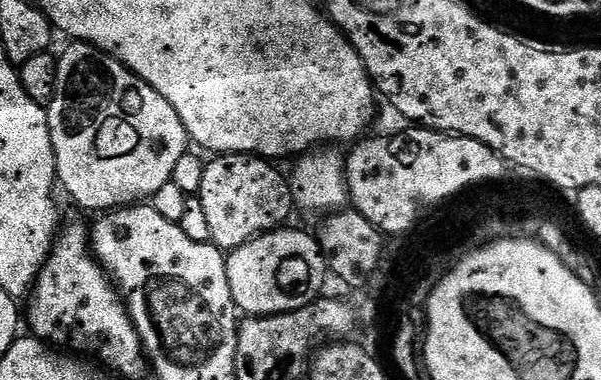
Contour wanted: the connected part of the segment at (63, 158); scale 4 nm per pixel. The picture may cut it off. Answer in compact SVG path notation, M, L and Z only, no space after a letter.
M73 42L57 62L55 94L47 105L49 133L55 150L57 180L81 208L92 214L137 206L148 201L159 186L170 183L179 158L190 151L191 141L179 114L145 80L89 44Z

